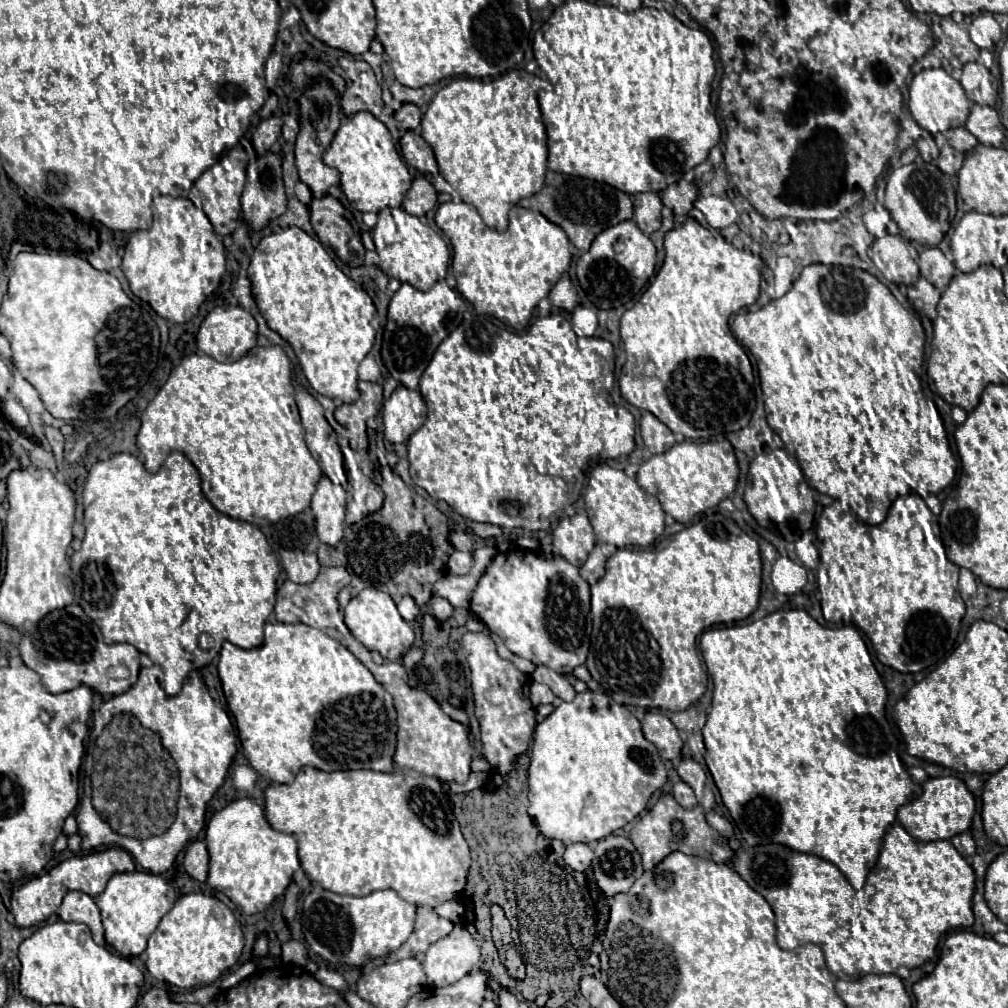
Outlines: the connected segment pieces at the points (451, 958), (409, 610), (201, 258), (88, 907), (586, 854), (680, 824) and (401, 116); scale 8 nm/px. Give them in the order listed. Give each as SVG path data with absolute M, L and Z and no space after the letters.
M456 924L446 938L428 948L422 966L428 984L434 988L444 988L470 974L476 968L478 958L480 950L474 938L462 924Z
M404 596L398 604L398 612L406 622L412 622L420 614L420 606L416 604L416 600L412 596Z
M156 196L150 206L153 215L150 230L138 230L130 236L122 258L122 272L130 282L130 290L140 300L148 302L158 316L168 322L188 322L200 308L200 304L217 290L220 278L226 270L226 252L222 238L212 230L212 224L201 208L196 208L188 198Z
M68 892L58 910L58 916L64 922L82 922L92 930L92 938L98 946L106 946L104 930L100 922L100 910L94 900L84 892Z
M568 844L564 852L564 862L578 872L584 872L590 868L594 858L594 850L588 844Z
M666 794L662 796L654 808L650 808L630 830L630 840L636 846L636 850L642 854L642 866L644 870L652 870L658 862L662 862L668 854L672 852L684 852L690 856L700 856L712 862L730 862L734 856L734 850L730 848L728 840L722 838L718 834L718 830L714 830L706 818L704 818L704 810L700 806L686 810L680 804L676 804L676 800Z
M402 104L402 108L394 114L400 130L414 130L420 126L422 110L416 104Z

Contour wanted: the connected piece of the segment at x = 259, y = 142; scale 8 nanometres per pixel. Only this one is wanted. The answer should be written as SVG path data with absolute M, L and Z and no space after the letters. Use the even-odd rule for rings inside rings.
M272 115L258 124L258 128L252 134L252 144L258 154L264 154L274 146L274 142L280 136L282 124L282 120L276 115Z

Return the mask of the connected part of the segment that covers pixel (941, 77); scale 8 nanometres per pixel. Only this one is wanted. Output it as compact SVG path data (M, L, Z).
M930 68L930 70L922 70L914 76L914 80L910 84L908 108L920 128L928 130L930 134L936 134L936 132L946 132L950 128L964 126L968 112L972 108L972 102L966 98L962 86L944 68Z

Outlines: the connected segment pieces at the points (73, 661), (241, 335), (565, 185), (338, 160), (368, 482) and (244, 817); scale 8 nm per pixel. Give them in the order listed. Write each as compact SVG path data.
M78 604L50 612L34 624L34 632L20 642L20 656L28 668L42 676L42 684L52 694L74 690L80 684L100 694L122 694L138 680L140 670L140 652L132 644L106 644L100 628Z
M218 306L214 308L206 318L204 322L200 324L200 330L198 330L198 336L196 336L196 342L198 342L198 348L212 356L214 360L218 362L236 362L240 360L250 348L256 346L256 320L252 318L250 312L246 312L242 306Z
M550 170L546 174L544 188L536 194L536 200L538 200L538 210L548 220L552 220L560 228L564 228L570 242L582 252L586 252L590 248L592 240L602 230L616 226L618 222L628 220L634 214L632 200L628 194L624 194L620 190L612 192L608 186L604 186L600 182L592 182L592 180L578 178L578 176L564 176L564 174L556 174Z
M356 112L356 116L338 128L330 148L324 154L324 164L340 172L340 188L348 202L360 212L380 212L386 206L400 206L412 184L412 176L396 152L388 128L370 112Z
M350 446L341 448L341 451L348 479L345 521L354 524L380 508L382 490L360 469L358 464L362 459L358 452Z
M250 798L234 800L224 810L216 812L205 828L205 834L210 854L208 886L224 892L246 914L266 910L266 906L282 896L294 870L300 866L296 840L286 832L274 830L266 820L264 808Z

